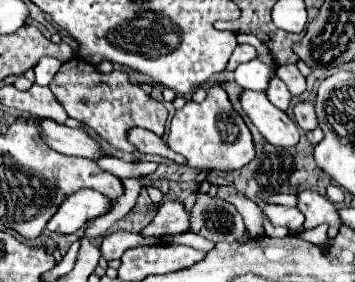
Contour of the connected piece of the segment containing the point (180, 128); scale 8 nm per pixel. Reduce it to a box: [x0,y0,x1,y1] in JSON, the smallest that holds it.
[166,84,254,170]

